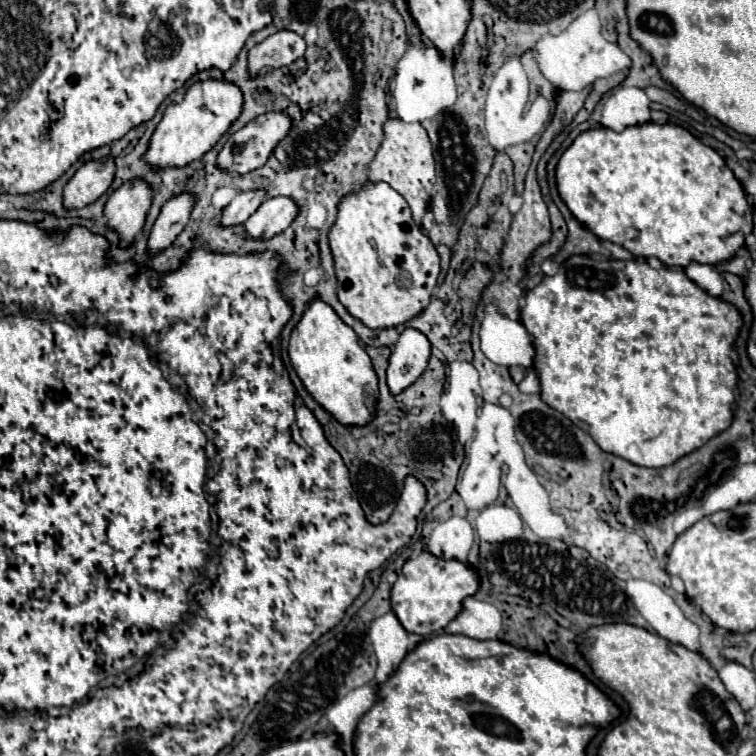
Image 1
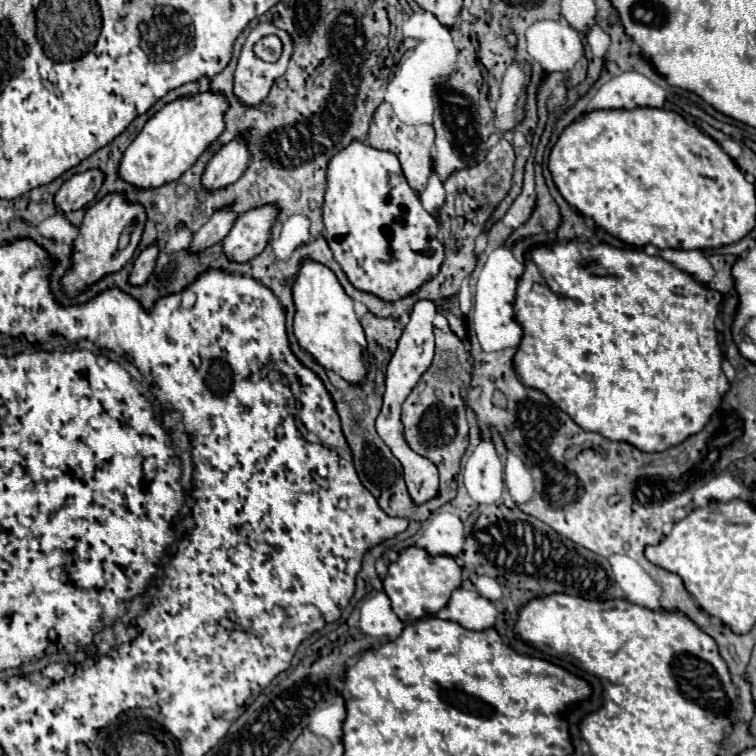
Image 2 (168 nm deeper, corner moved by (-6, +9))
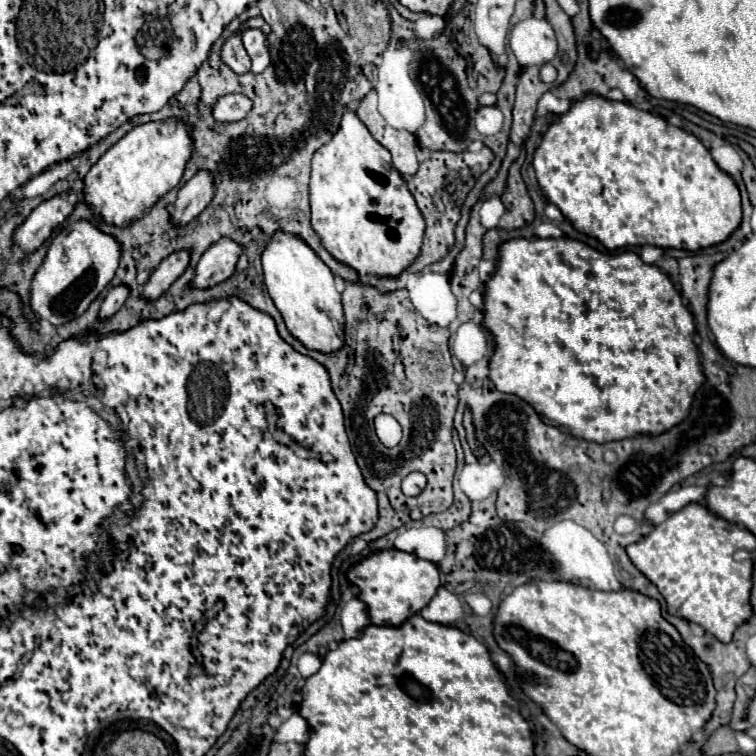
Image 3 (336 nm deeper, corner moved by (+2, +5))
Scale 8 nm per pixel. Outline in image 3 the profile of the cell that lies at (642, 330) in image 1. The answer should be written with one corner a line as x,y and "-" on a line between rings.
558,237
558,239
510,239
498,245
498,261
494,273
484,283
484,309
482,309
482,325
494,337
494,353
488,361
488,377
502,393
512,393
524,399
546,425
558,427
564,433
580,437
584,441
604,443
618,441
624,437
634,437
636,433
664,433
676,425
676,421
684,421
684,413
688,413
696,389
704,383
704,373
700,369
698,349
692,341
694,337
694,319
688,307
682,305
680,293
674,289
672,281
666,273
662,273
656,265
644,263
636,253
600,253
588,247
582,241

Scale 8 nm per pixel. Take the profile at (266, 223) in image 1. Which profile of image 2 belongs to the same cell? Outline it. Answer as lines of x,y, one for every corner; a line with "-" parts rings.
266,203
242,213
222,243
224,253
238,263
250,261
262,253
268,245
272,227
278,221
278,213
280,207
276,203

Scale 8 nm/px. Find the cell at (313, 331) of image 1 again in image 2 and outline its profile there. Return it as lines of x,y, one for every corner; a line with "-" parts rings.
304,261
294,287
294,335
304,351
308,351
318,365
326,371
338,373
350,385
362,385
368,375
368,363
364,363
364,351
368,347
364,329
354,313
352,299
344,293
336,275
314,261

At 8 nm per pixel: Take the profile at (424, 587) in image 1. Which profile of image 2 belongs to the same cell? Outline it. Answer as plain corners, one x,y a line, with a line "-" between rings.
408,547
404,553
400,553
398,561
388,567
388,577
382,581
384,591
392,601
394,613
406,621
418,621
430,615
436,615
440,609
448,605
448,599
452,591
456,591
462,585
462,569
456,565
456,561
448,555
428,555
422,547

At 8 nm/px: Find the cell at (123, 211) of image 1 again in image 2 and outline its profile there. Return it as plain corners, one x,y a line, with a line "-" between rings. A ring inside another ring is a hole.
108,193
104,199
96,201
86,211
80,235
74,239
74,265
66,273
66,277
62,279
62,285
64,285
66,293
70,297
78,295
84,289
88,289
92,283
96,283
100,277
104,277
108,273
114,273
114,271
120,271
126,265
126,261
132,259
132,255
134,255
134,251
136,251
136,247
140,243
140,237
142,237
142,231
144,231
144,223
146,223
146,209
140,203
128,201
124,193
-
132,219
140,219
140,223
136,225
128,247
126,249
118,249
120,235
122,235
124,227

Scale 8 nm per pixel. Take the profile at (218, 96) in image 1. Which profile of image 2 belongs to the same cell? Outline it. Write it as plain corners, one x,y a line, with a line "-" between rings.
204,91
192,97
178,97
176,101
164,105
148,119
144,129
126,149
120,163
120,177
138,187
160,187
168,181
176,181
176,177
188,171
208,149
208,145
224,133
226,111
226,95
214,91

